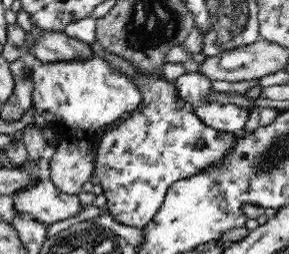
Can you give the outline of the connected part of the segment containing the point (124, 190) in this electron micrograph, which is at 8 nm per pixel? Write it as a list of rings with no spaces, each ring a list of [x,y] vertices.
[[[92,16],[68,25],[63,33],[90,45],[94,54],[120,74],[127,75],[140,90],[140,105],[130,111],[130,119],[109,129],[96,145],[95,171],[107,199],[105,206],[114,221],[130,227],[146,227],[159,211],[172,183],[220,165],[234,149],[237,136],[204,124],[204,120],[195,115],[194,107],[178,97],[171,81],[139,72],[128,59],[107,53],[96,42],[96,21]]]

